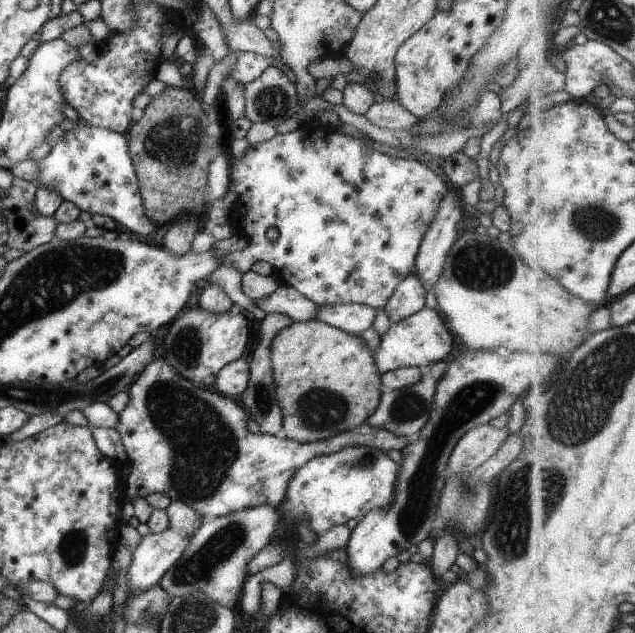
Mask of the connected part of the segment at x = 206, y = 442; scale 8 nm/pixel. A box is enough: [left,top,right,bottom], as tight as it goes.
[115,357,412,520]

